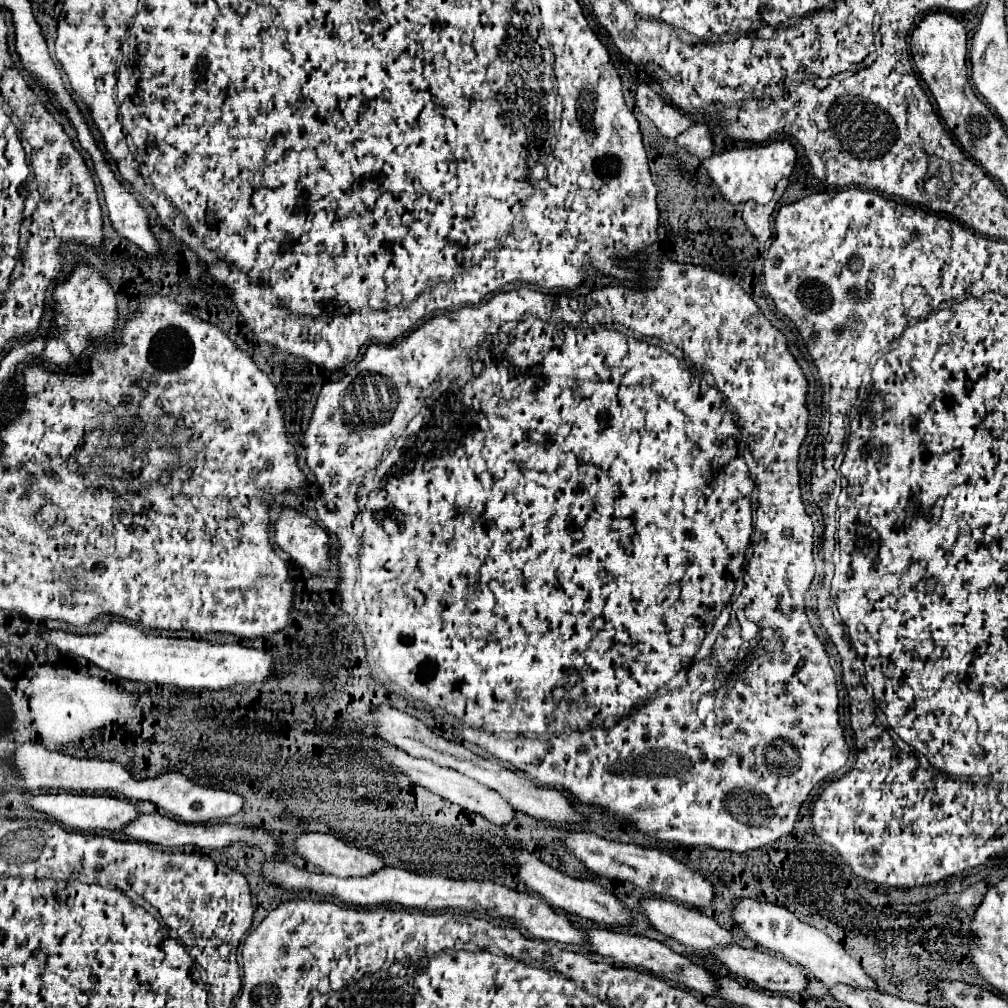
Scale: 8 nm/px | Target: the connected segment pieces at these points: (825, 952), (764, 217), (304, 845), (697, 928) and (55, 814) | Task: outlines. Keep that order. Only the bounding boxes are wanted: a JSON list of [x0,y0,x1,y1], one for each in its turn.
[[732,898,880,990],[742,178,788,242],[296,834,384,878],[640,898,734,952],[32,792,140,832]]

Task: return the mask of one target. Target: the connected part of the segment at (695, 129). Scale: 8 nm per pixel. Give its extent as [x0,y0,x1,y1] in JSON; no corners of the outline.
[676,124,714,158]

